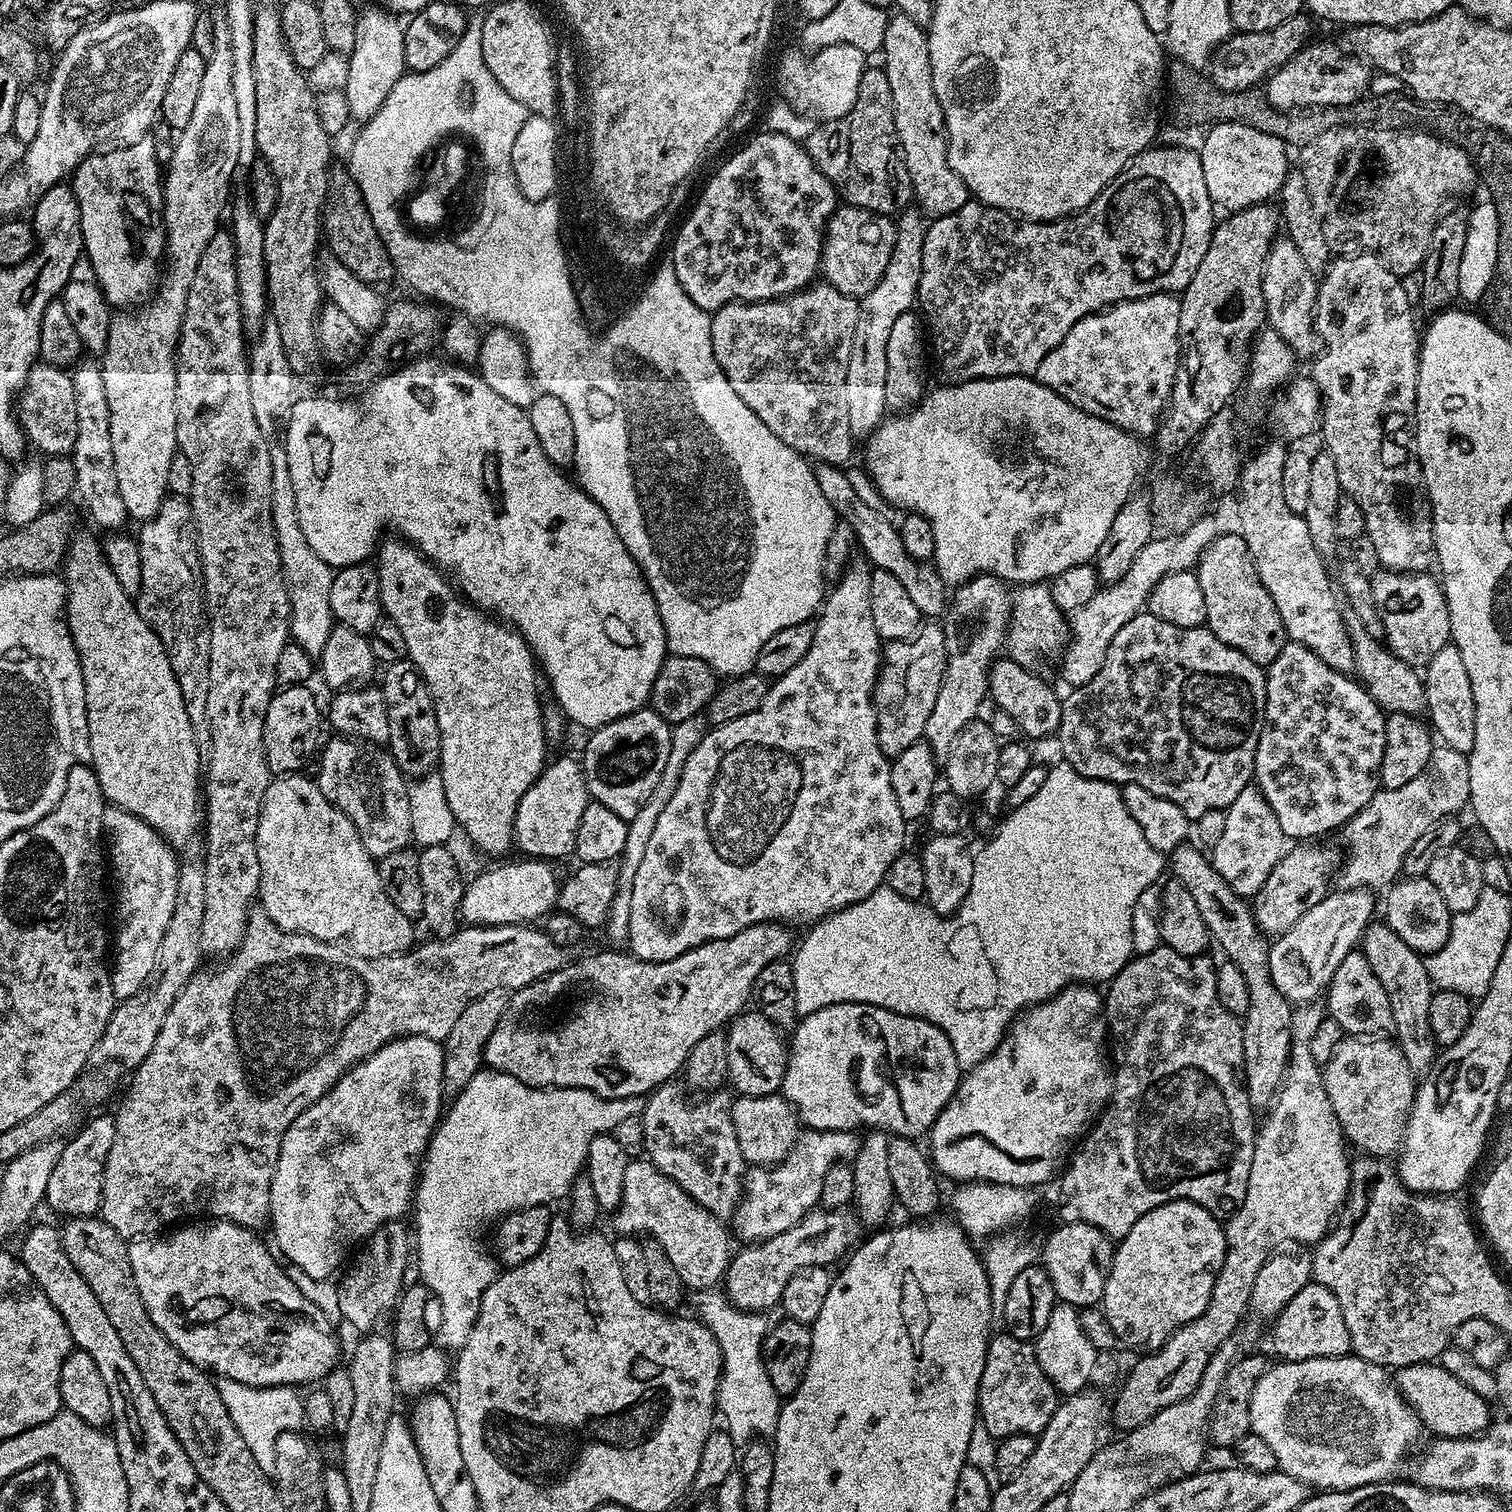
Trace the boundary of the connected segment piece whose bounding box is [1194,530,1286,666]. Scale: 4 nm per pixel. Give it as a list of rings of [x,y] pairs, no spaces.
[[[1225,531],[1200,555],[1194,571],[1202,594],[1206,594],[1206,627],[1226,646],[1246,654],[1250,662],[1267,666],[1278,658],[1286,642],[1284,623],[1274,598],[1258,578],[1256,561],[1239,531]]]

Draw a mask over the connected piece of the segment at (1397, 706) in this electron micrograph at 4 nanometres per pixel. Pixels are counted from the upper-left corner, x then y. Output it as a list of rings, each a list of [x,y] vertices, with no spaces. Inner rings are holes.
[[[1345,611],[1344,625],[1348,627],[1348,637],[1354,646],[1354,658],[1356,659],[1354,672],[1359,683],[1367,688],[1368,693],[1376,699],[1376,703],[1385,713],[1401,712],[1411,716],[1420,716],[1426,708],[1421,673],[1413,665],[1402,662],[1398,657],[1392,655],[1381,641],[1375,640],[1367,632],[1366,626],[1362,626],[1358,614]]]

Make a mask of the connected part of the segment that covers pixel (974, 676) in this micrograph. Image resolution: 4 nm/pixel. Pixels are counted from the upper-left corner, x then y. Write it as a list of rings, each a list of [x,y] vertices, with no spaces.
[[[975,576],[973,580],[959,585],[953,592],[956,593],[953,596],[951,593],[942,617],[946,638],[946,670],[942,674],[938,699],[934,701],[934,710],[930,710],[930,719],[926,722],[924,731],[924,740],[932,747],[937,758],[947,757],[950,746],[954,746],[954,738],[958,738],[965,726],[981,715],[980,703],[988,696],[988,671],[1005,647],[1008,615],[1012,609],[1009,585],[996,576]]]

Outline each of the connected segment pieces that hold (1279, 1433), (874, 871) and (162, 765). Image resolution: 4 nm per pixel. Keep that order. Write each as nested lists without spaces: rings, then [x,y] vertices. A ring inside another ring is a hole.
[[[1349,1354],[1347,1356],[1331,1356],[1330,1358],[1314,1358],[1313,1360],[1286,1360],[1273,1363],[1259,1378],[1250,1398],[1250,1431],[1264,1439],[1270,1450],[1278,1457],[1279,1471],[1298,1478],[1304,1484],[1316,1490],[1339,1490],[1342,1488],[1361,1488],[1367,1484],[1383,1484],[1391,1481],[1396,1471],[1401,1471],[1406,1457],[1409,1455],[1408,1447],[1419,1438],[1422,1425],[1417,1416],[1409,1408],[1408,1403],[1400,1397],[1400,1390],[1396,1387],[1389,1369],[1381,1364],[1366,1362],[1361,1356]]]
[[[856,559],[849,563],[844,575],[835,581],[836,589],[833,592],[831,589],[827,593],[822,604],[822,611],[815,621],[814,642],[810,650],[806,650],[806,658],[802,658],[802,662],[798,662],[794,670],[786,670],[784,676],[777,676],[771,681],[766,698],[762,706],[758,706],[758,710],[750,714],[742,714],[742,718],[734,718],[734,722],[709,727],[702,742],[694,750],[694,754],[686,758],[686,766],[678,778],[678,786],[674,790],[674,795],[670,797],[670,802],[666,802],[666,807],[659,815],[658,822],[654,825],[654,834],[650,837],[650,843],[646,849],[646,855],[638,866],[638,874],[634,874],[634,890],[630,894],[630,930],[626,944],[631,955],[638,959],[673,960],[686,954],[691,948],[697,948],[711,940],[729,940],[734,934],[755,924],[789,922],[788,920],[794,919],[795,916],[797,922],[804,924],[803,926],[811,925],[817,920],[823,920],[825,916],[832,915],[833,912],[840,912],[852,904],[862,902],[862,898],[866,898],[873,890],[885,883],[888,867],[894,862],[894,858],[898,858],[900,853],[905,851],[906,821],[902,810],[898,810],[898,801],[894,799],[894,786],[890,786],[892,766],[889,757],[884,755],[882,746],[878,746],[876,711],[872,705],[872,691],[880,673],[882,659],[882,641],[878,630],[874,630],[874,614],[870,614],[872,572],[863,559]],[[784,762],[790,766],[788,770],[790,778],[792,778],[792,766],[798,772],[798,786],[790,802],[790,812],[784,816],[782,824],[772,832],[772,836],[754,856],[740,860],[740,864],[722,862],[722,858],[718,858],[718,852],[714,852],[714,848],[744,848],[744,838],[748,838],[748,826],[756,826],[754,814],[758,812],[758,808],[768,810],[768,794],[780,794],[776,790],[780,788],[780,776],[782,776],[780,764],[784,766]]]
[[[73,535],[68,544],[68,554],[62,565],[62,579],[66,589],[66,619],[68,621],[68,632],[76,647],[76,653],[80,659],[80,669],[84,679],[84,693],[86,694],[86,714],[88,715],[88,755],[90,767],[96,772],[98,782],[102,786],[102,794],[109,805],[126,810],[142,822],[146,822],[163,836],[173,849],[181,850],[196,836],[202,828],[202,749],[194,742],[194,726],[190,726],[190,714],[186,714],[186,702],[182,702],[182,690],[178,690],[178,678],[174,678],[174,670],[170,666],[170,658],[162,646],[162,642],[150,630],[150,626],[142,618],[142,614],[136,608],[136,601],[122,585],[114,570],[110,568],[104,557],[104,546],[99,539],[92,536]]]

